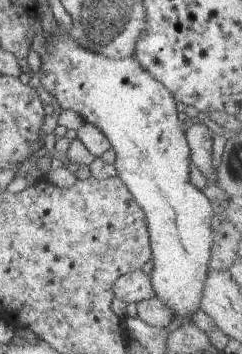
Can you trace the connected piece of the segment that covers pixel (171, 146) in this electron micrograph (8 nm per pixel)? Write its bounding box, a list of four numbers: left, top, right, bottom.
[38,28,211,323]

